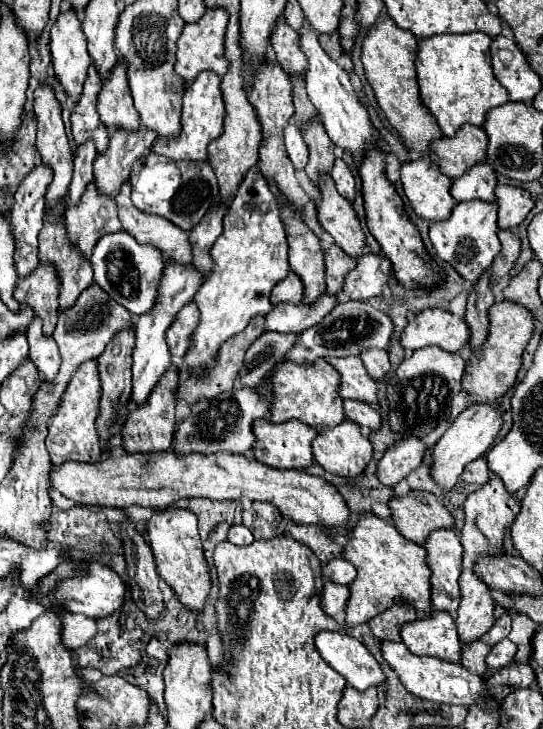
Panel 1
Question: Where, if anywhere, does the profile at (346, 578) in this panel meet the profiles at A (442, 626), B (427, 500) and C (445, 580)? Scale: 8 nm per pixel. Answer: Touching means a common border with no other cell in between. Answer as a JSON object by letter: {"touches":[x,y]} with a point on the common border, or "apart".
{"A":"apart","B":"apart","C":"apart"}

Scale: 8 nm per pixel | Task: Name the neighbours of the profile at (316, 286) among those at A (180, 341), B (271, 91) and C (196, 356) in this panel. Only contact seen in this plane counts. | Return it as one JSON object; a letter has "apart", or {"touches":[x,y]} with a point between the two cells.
{"A":"apart","B":{"touches":[288,206]},"C":{"touches":[287,235]}}

